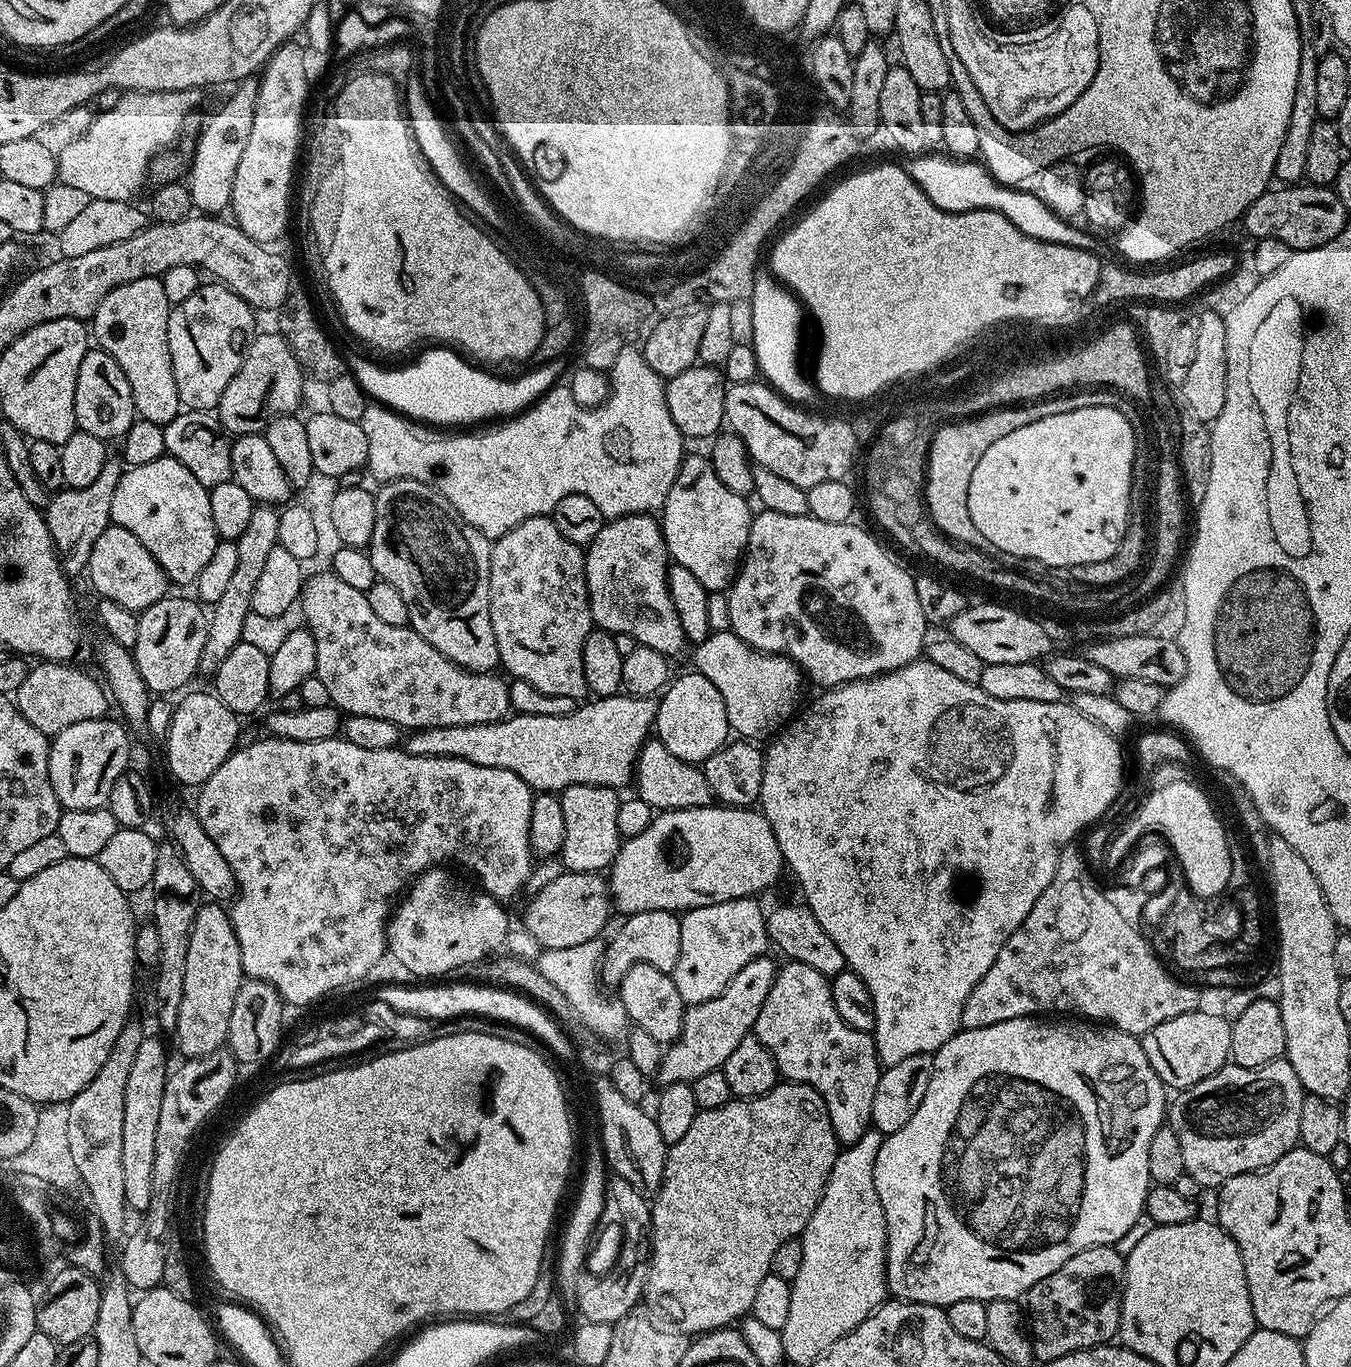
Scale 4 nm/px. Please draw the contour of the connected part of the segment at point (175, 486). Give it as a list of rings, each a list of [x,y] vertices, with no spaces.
[[[165,454],[154,462],[146,462],[146,466],[128,468],[125,471],[124,477],[118,482],[118,490],[114,490],[114,502],[110,502],[112,524],[115,527],[130,530],[134,534],[134,538],[138,538],[138,542],[142,542],[142,546],[146,546],[146,550],[150,550],[150,554],[154,554],[158,566],[162,566],[164,575],[168,577],[173,585],[188,584],[188,586],[192,586],[195,585],[196,579],[202,574],[202,570],[206,568],[206,562],[210,562],[210,557],[214,555],[218,543],[218,537],[214,530],[214,518],[210,515],[210,498],[208,494],[209,489],[204,488],[202,482],[198,482],[198,478],[194,478],[194,474],[190,474],[190,470],[186,470],[186,466],[182,466],[182,462],[178,462],[172,456]]]

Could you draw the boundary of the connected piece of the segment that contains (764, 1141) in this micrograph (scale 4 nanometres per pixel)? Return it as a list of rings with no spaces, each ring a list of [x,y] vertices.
[[[777,1082],[766,1094],[755,1096],[752,1100],[733,1098],[726,1106],[718,1106],[718,1110],[696,1113],[690,1130],[686,1130],[686,1135],[678,1138],[678,1142],[669,1147],[668,1157],[664,1163],[664,1177],[650,1204],[652,1209],[650,1288],[651,1291],[653,1288],[658,1295],[665,1296],[670,1303],[676,1304],[681,1316],[679,1327],[685,1333],[714,1332],[717,1328],[735,1325],[737,1321],[751,1313],[758,1285],[762,1282],[762,1278],[766,1278],[771,1273],[774,1250],[778,1250],[782,1242],[797,1239],[810,1222],[822,1198],[826,1182],[830,1178],[830,1170],[836,1161],[837,1151],[838,1141],[834,1134],[834,1126],[830,1122],[830,1114],[826,1110],[826,1102],[822,1102],[822,1094],[818,1094],[818,1090],[805,1084]]]

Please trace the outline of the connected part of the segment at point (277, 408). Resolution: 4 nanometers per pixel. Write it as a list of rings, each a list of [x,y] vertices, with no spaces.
[[[257,331],[246,350],[242,366],[238,366],[238,374],[234,374],[230,386],[222,390],[222,398],[214,409],[215,419],[218,424],[220,420],[219,427],[233,437],[263,433],[271,420],[297,411],[296,407],[304,396],[304,380],[304,369],[279,331]]]

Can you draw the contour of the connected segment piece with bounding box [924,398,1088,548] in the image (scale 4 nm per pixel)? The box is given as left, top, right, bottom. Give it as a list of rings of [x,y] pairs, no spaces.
[[[1037,398],[1031,402],[1017,403],[1015,406],[996,406],[991,409],[993,412],[984,412],[981,416],[972,414],[955,422],[941,423],[929,446],[927,477],[924,481],[927,513],[940,532],[959,545],[975,548],[978,544],[984,544],[984,540],[980,540],[980,532],[976,532],[976,528],[968,524],[970,478],[974,478],[972,468],[978,467],[978,458],[982,458],[982,454],[986,454],[986,450],[990,450],[990,446],[994,446],[998,438],[1006,438],[1006,434],[1014,434],[1014,430],[1030,426],[1030,422],[1076,410],[1076,406],[1078,410],[1088,408],[1088,400],[1052,404],[1047,398]]]

